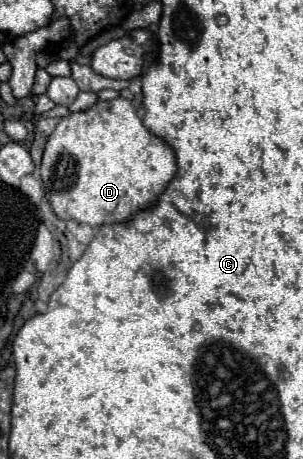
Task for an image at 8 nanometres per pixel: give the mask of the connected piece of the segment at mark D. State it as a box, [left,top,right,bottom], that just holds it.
[41,97,175,227]

